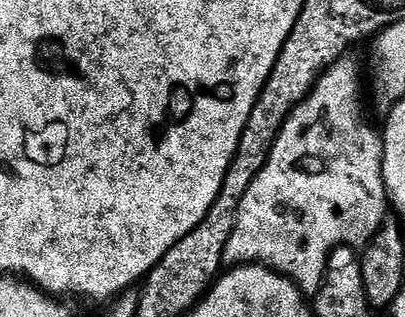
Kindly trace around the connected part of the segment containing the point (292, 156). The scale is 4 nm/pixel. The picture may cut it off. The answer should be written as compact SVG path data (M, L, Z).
M340 58L336 64L329 66L311 94L290 113L290 119L284 124L268 156L268 164L264 164L240 200L236 224L224 252L227 267L247 264L267 266L277 274L291 278L303 294L313 296L322 287L331 252L341 245L365 247L372 236L376 236L383 222L387 221L388 199L382 171L382 135L379 127L374 127L366 119L366 110L362 107L364 70L352 58Z

